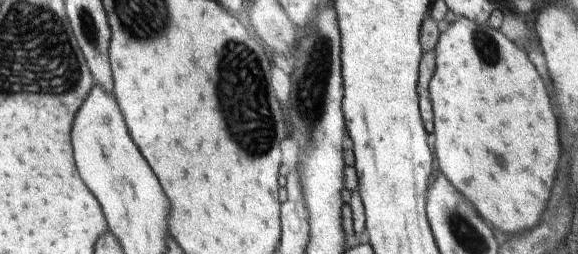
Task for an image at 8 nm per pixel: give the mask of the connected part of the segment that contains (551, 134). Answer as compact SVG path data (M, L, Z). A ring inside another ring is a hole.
M466 17L442 25L434 49L434 63L428 99L434 113L434 153L440 173L444 173L450 185L474 205L478 215L492 229L498 229L506 237L528 231L546 209L560 159L556 119L536 69L498 29L488 27L488 23L476 25Z

